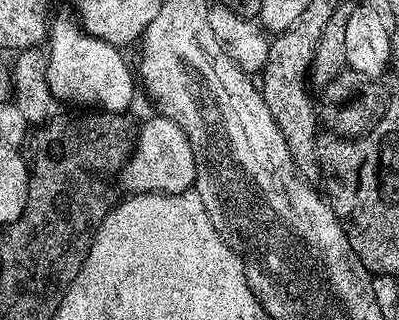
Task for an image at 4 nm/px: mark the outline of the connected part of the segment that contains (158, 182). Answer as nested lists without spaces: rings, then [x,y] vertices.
[[[151,114],[146,124],[139,126],[134,140],[134,151],[120,172],[120,180],[130,193],[153,193],[155,195],[180,195],[194,186],[196,161],[184,129],[168,117]]]

